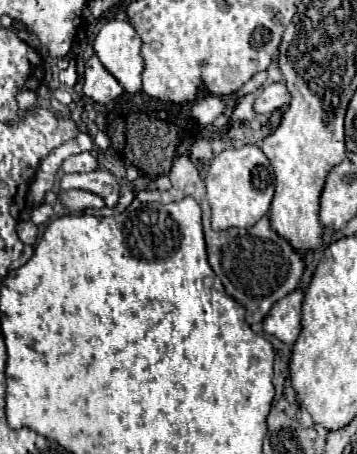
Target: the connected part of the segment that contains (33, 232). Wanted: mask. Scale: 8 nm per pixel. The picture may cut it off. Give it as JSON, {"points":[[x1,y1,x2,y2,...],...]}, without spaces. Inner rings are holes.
{"points":[[20,221,18,223,18,237,24,245,34,245,36,237,38,237,38,227,32,221,28,221,28,223]]}

